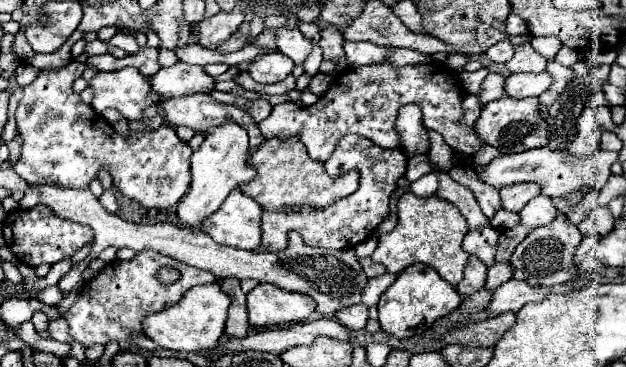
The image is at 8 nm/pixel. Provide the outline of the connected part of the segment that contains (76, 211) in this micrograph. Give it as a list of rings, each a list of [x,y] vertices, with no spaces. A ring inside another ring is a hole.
[[[30,186],[30,190],[22,198],[22,208],[32,208],[36,204],[50,206],[56,216],[69,219],[80,224],[88,224],[94,230],[94,248],[90,254],[98,256],[108,246],[126,246],[134,252],[142,250],[156,250],[160,254],[172,256],[188,266],[208,270],[216,274],[218,280],[222,278],[254,278],[258,282],[270,282],[290,292],[308,294],[316,300],[316,312],[324,316],[332,316],[336,310],[360,304],[360,294],[368,282],[366,274],[362,272],[362,266],[356,260],[356,254],[352,248],[336,250],[336,252],[324,252],[322,248],[312,248],[302,242],[296,232],[290,232],[290,246],[284,252],[248,252],[238,248],[228,248],[222,244],[216,244],[206,232],[198,228],[180,228],[176,224],[132,224],[124,222],[116,214],[108,214],[102,204],[94,198],[90,190],[68,190],[68,188],[56,188],[56,186]]]

